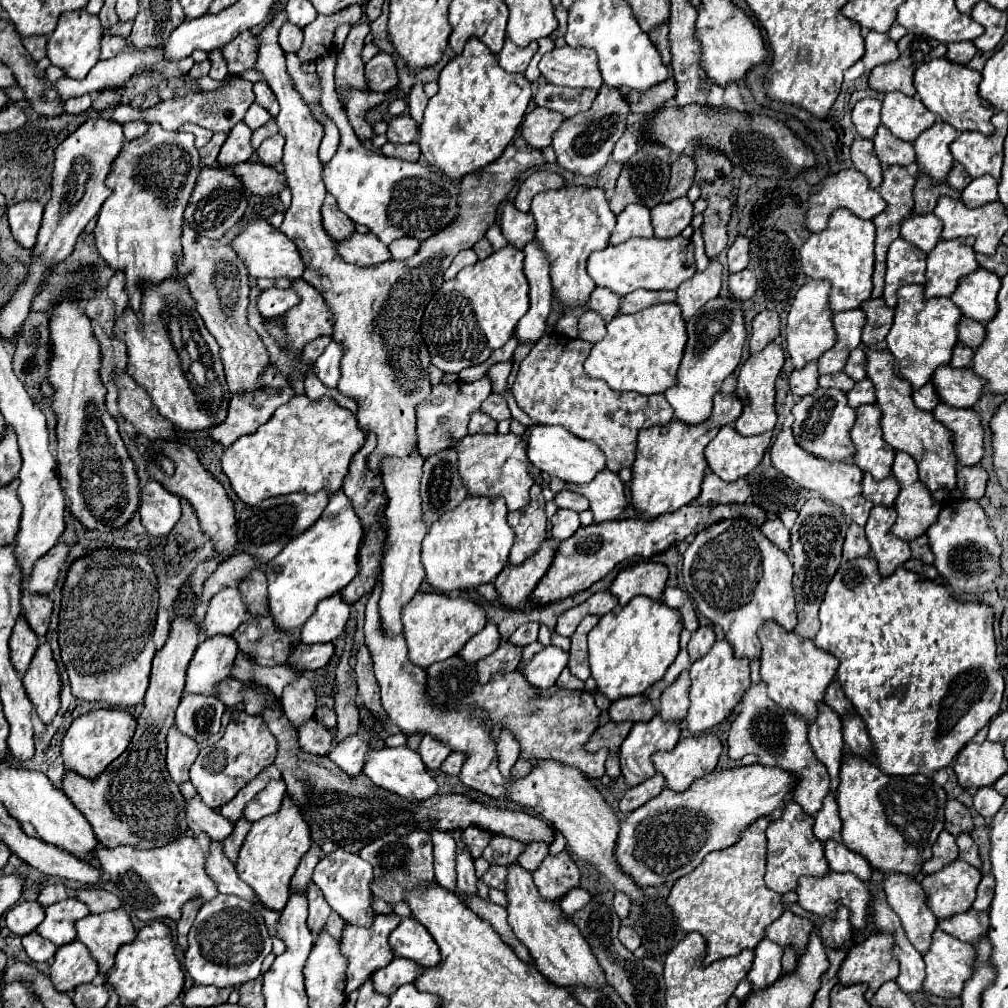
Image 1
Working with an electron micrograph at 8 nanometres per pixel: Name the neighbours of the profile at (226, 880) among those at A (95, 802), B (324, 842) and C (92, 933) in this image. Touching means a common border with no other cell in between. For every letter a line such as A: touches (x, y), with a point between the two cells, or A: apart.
A: apart
B: apart
C: apart

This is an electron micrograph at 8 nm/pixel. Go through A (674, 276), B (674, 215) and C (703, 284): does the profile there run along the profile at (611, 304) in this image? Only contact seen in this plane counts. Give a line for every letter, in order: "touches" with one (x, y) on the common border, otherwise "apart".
A: touches (610, 290)
B: apart
C: apart

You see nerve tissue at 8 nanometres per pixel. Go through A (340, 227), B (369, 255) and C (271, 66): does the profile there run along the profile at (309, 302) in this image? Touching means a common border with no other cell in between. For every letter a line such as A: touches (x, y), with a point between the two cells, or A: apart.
A: apart
B: apart
C: touches (325, 300)

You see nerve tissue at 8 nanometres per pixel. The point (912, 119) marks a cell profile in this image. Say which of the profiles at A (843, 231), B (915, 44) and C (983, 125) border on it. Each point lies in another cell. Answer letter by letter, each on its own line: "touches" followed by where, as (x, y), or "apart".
A: apart
B: touches (901, 92)
C: touches (927, 107)

